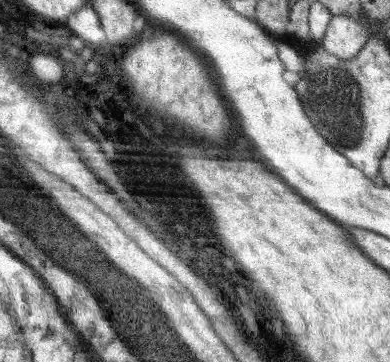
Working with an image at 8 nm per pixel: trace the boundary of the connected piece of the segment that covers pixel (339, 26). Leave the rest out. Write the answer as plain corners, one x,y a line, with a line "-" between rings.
333,16
320,44
341,59
353,59
372,33
372,25
358,22
350,16

